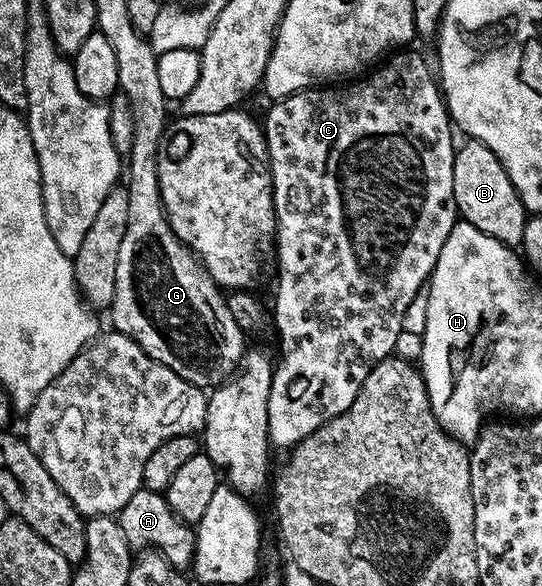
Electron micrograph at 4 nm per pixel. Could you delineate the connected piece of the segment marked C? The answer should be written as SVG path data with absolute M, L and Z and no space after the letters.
M413 52L407 53L406 56L397 55L401 54L390 55L384 63L374 67L364 78L357 78L340 86L307 88L303 92L284 96L272 105L273 109L266 114L265 120L263 119L265 145L269 148L269 172L273 175L274 208L277 211L275 237L277 293L273 296L271 324L277 327L277 336L281 339L281 357L276 357L275 360L271 394L267 406L269 443L274 449L292 450L300 440L319 430L319 426L343 414L343 410L347 410L347 406L355 402L367 374L371 374L371 370L378 362L394 355L396 348L393 347L401 336L401 323L404 322L413 299L417 295L418 297L422 295L429 275L433 272L435 262L439 258L439 250L443 250L443 242L447 242L447 234L451 234L459 219L453 193L455 128L449 119L445 97L435 79L431 64L429 69L428 62Z

